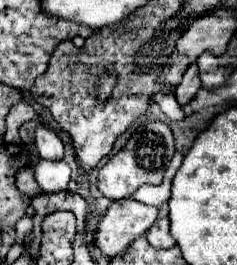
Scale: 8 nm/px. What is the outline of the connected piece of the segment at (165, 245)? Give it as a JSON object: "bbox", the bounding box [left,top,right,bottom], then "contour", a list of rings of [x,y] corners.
{"bbox":[146,219,176,249],"contour":[[[158,219],[158,221],[152,225],[152,229],[148,231],[146,239],[148,239],[148,243],[150,243],[152,247],[156,247],[156,249],[170,249],[170,247],[176,245],[176,241],[174,241],[172,235],[170,235],[170,221],[168,221],[168,219]]]}

